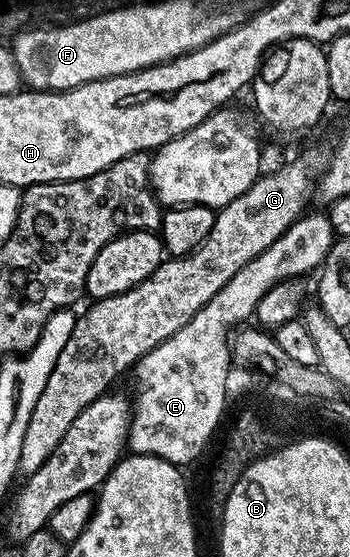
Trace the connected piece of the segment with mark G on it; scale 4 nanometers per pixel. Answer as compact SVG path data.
M317 143L314 147L305 147L290 163L285 163L282 167L277 167L274 171L266 170L261 173L256 181L235 201L231 201L225 207L217 211L215 225L211 225L211 233L200 243L189 255L180 257L169 257L162 261L139 285L127 289L127 293L112 295L106 299L99 299L90 302L89 308L77 320L75 329L71 329L71 337L67 337L67 345L63 345L63 353L59 353L59 361L55 361L55 369L51 369L51 377L47 377L47 385L43 385L43 393L39 393L39 401L35 401L35 409L31 409L31 421L27 421L27 433L23 433L23 445L19 449L18 472L27 477L55 453L59 441L67 437L67 429L75 422L75 417L83 413L85 407L89 407L99 398L106 394L109 387L121 374L128 372L134 363L137 363L155 345L167 341L167 337L174 335L247 261L259 257L267 245L279 241L283 233L295 220L306 214L309 198L315 195L315 188L318 186L321 174L329 165L329 158L333 155L333 147L330 144Z

